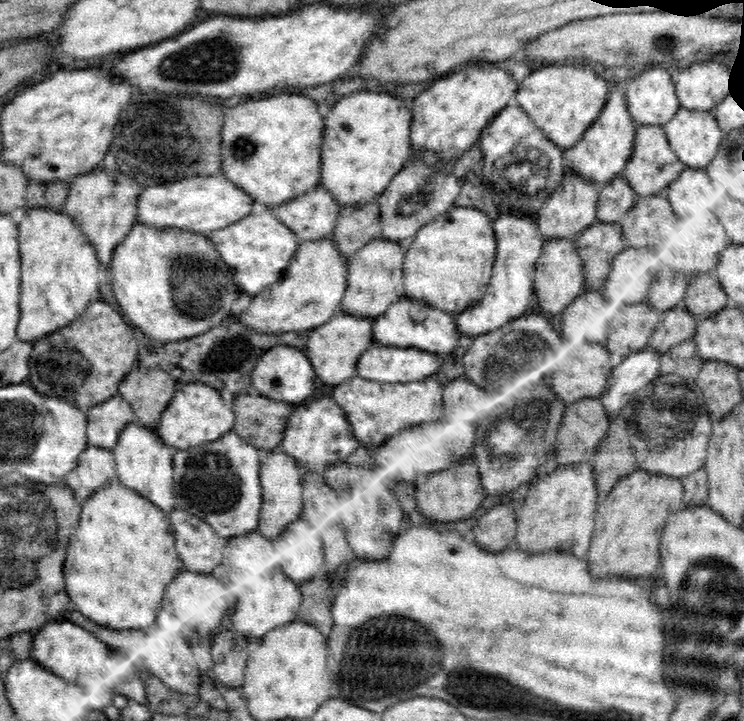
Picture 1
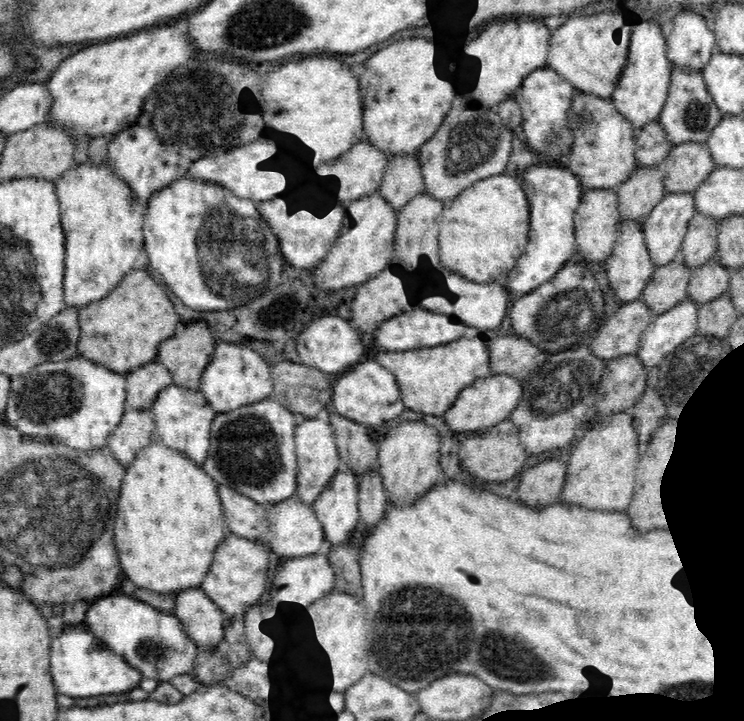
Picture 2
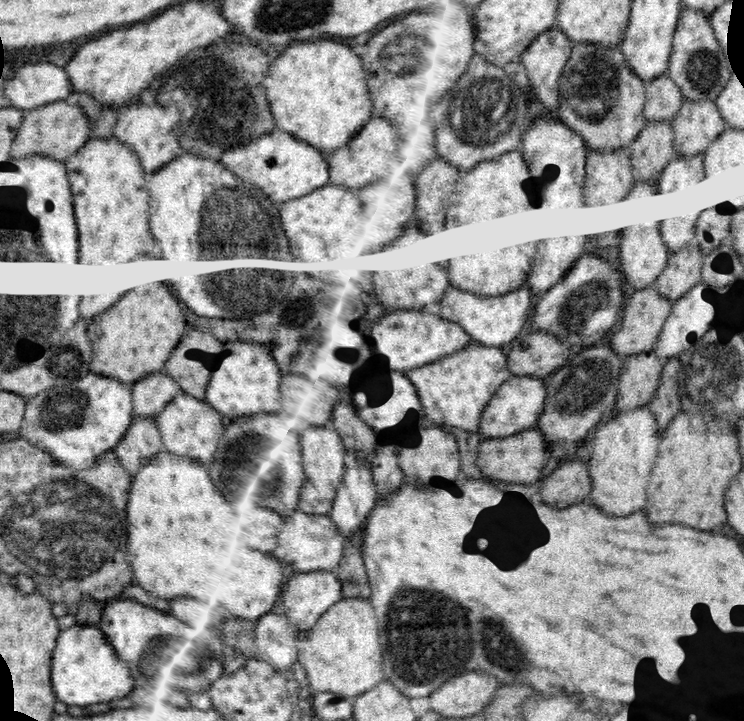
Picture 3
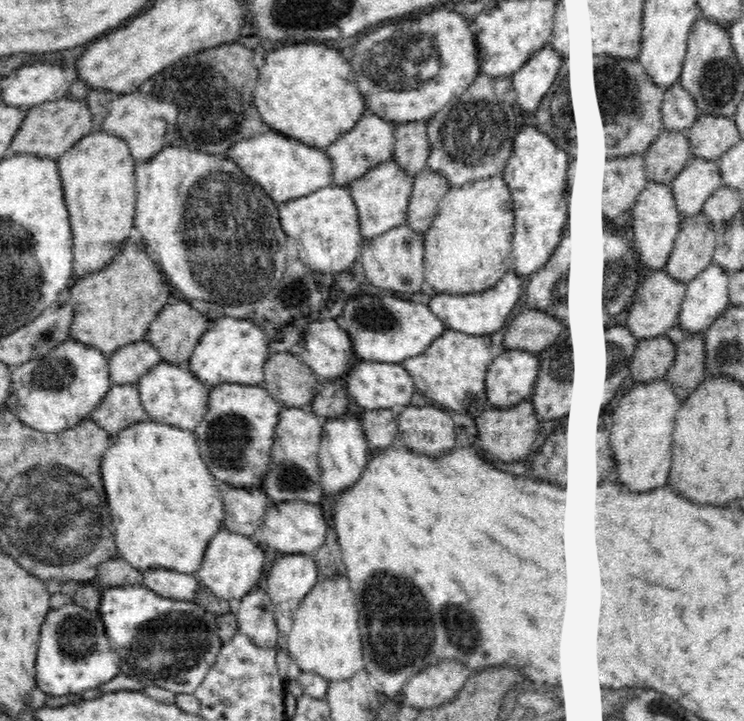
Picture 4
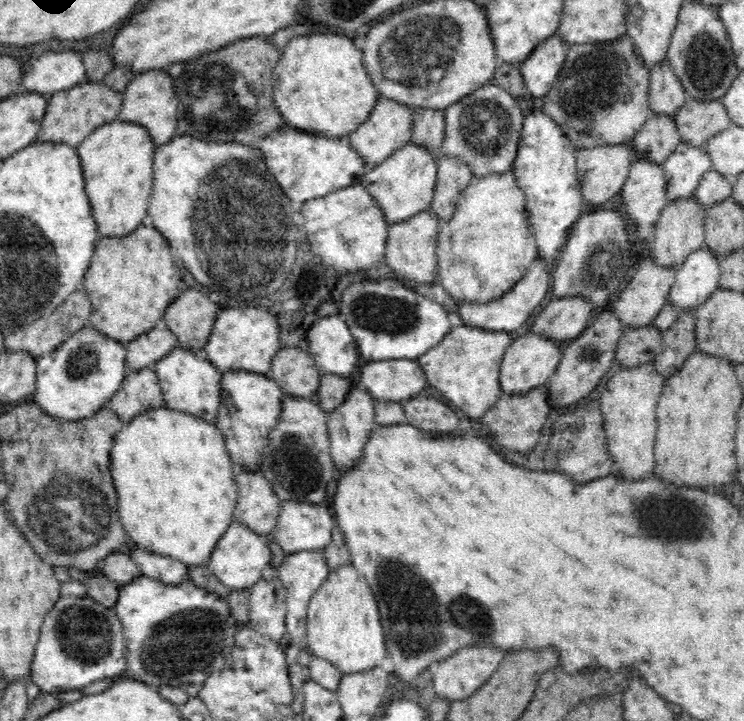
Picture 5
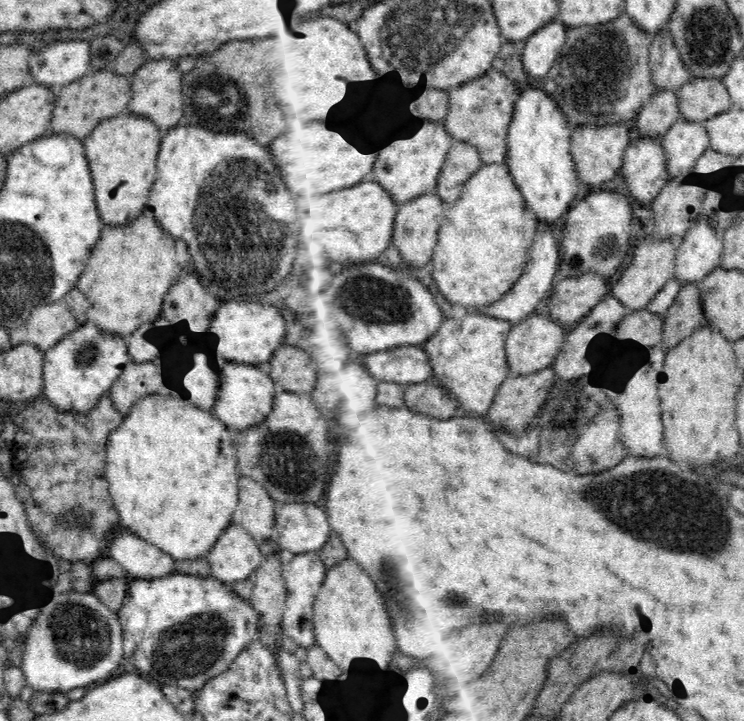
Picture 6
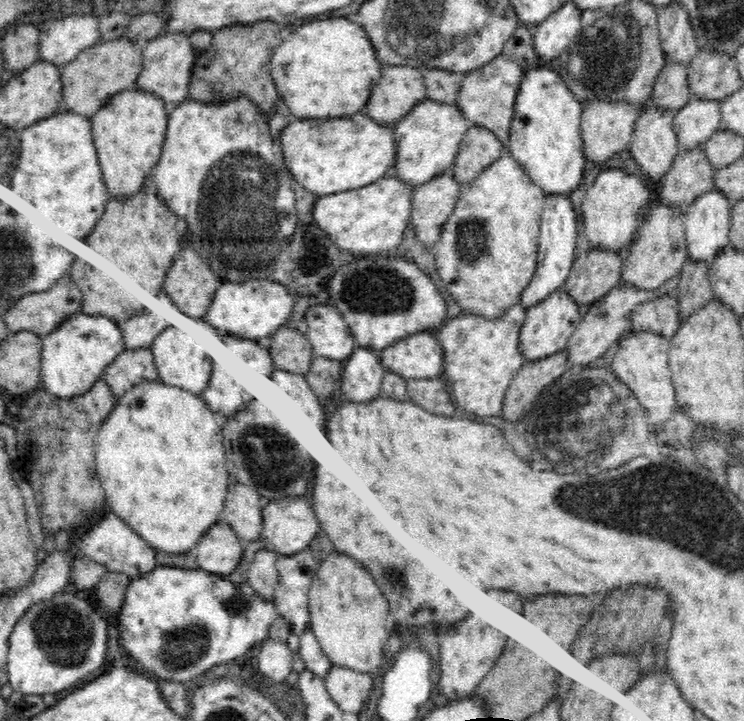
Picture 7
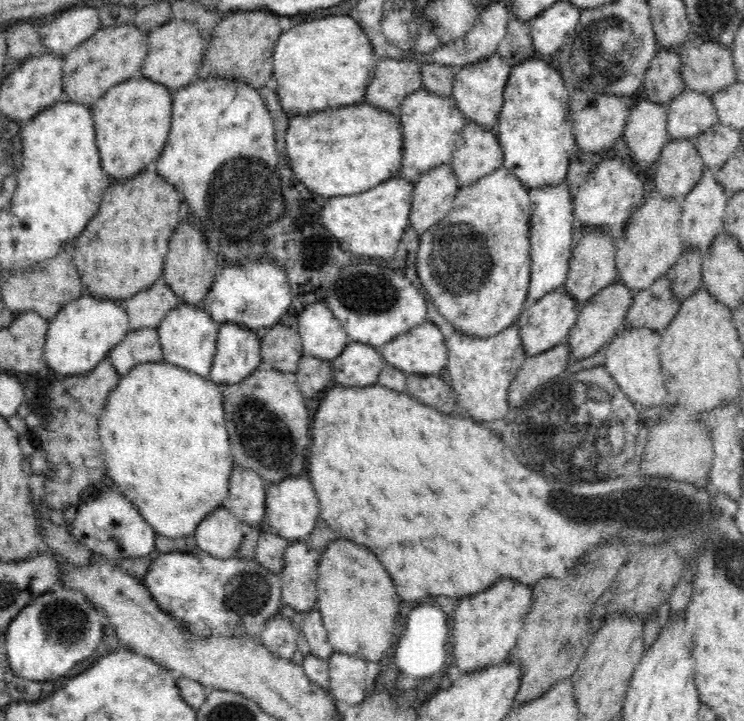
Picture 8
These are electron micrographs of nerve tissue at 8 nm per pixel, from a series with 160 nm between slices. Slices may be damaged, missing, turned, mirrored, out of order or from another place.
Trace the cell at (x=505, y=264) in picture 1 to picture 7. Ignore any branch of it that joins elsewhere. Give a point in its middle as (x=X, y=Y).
(x=545, y=137)

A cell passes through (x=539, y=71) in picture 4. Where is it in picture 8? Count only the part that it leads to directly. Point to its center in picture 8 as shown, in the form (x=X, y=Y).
(x=550, y=30)

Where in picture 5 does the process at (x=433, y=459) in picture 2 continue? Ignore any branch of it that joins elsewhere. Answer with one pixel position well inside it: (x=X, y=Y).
(x=431, y=415)

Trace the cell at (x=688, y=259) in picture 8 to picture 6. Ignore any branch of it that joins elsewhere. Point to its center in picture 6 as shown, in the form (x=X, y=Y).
(x=687, y=315)

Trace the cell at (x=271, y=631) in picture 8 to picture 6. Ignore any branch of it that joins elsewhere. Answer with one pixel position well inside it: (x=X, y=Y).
(x=288, y=664)

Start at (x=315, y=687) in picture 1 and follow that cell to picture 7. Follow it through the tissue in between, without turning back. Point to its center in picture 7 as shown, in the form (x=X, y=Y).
(x=348, y=614)

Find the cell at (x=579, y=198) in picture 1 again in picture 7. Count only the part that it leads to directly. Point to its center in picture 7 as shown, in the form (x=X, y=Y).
(x=617, y=55)

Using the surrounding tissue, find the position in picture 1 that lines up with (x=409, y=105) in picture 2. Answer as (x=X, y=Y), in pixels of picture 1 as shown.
(x=374, y=136)

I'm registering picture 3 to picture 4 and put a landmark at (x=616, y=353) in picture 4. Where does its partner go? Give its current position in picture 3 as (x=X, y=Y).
(x=604, y=362)

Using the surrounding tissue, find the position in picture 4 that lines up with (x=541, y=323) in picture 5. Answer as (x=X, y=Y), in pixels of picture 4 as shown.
(x=526, y=324)

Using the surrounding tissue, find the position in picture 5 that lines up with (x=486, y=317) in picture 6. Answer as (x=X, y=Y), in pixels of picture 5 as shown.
(x=487, y=322)

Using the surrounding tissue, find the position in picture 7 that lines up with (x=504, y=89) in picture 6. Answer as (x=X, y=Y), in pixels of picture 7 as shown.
(x=513, y=85)

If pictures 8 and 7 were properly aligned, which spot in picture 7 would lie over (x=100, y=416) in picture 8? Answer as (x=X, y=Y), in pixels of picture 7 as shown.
(x=96, y=421)

